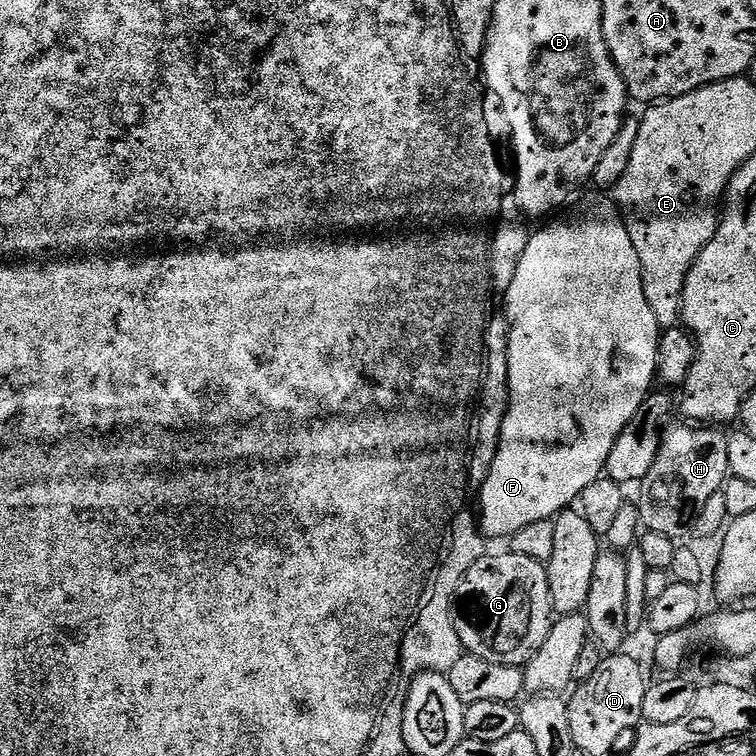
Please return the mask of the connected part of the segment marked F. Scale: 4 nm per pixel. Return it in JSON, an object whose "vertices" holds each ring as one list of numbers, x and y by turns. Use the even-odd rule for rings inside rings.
{"vertices":[[596,195,600,196,586,197,569,216,564,216,561,220,549,219,545,228,529,235,516,263,510,290,504,296,504,314,508,321,508,409,502,422,500,445,494,454,494,462,478,493,478,523,480,531,488,538,511,538,515,532,522,530,522,526,553,519,559,512,575,505,582,490,586,490,590,482,601,479,606,458,610,458,610,450,614,450,618,434,622,434,630,418,638,414,638,406,642,406,654,388,656,348,660,345,662,329,658,318,654,318,654,310,650,310,650,302,646,302,646,290,642,286,642,262,638,262,638,250,634,250,634,242,630,242,630,234,615,199,608,197,607,200,604,197,607,195]]}

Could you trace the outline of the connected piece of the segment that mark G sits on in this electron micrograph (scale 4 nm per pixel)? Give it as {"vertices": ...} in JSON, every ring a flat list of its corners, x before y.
{"vertices":[[510,550,485,554,460,579,452,598,452,617,467,655,515,668,527,665,554,623,547,567]]}

